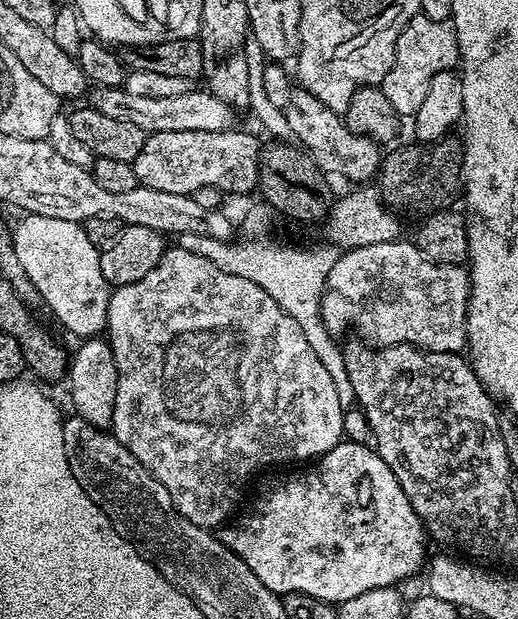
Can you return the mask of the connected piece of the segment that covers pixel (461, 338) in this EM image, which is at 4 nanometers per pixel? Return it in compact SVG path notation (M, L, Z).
M397 239L349 249L336 258L324 284L320 304L322 323L334 339L352 328L359 340L373 346L413 345L428 353L460 353L468 339L468 298L472 296L472 279L464 265L434 263L411 240Z

